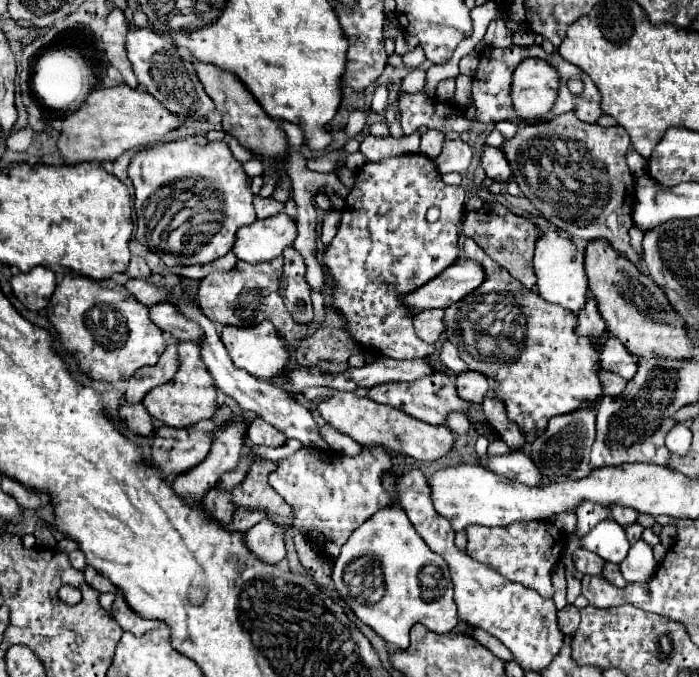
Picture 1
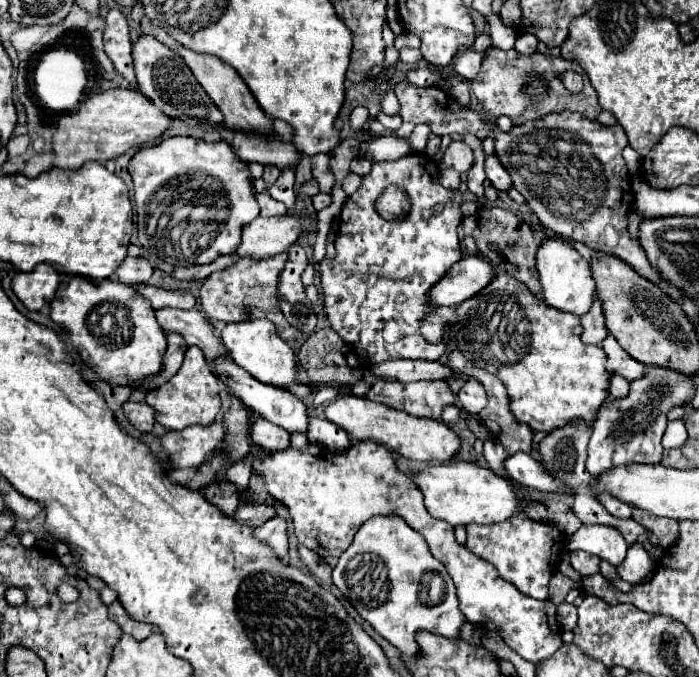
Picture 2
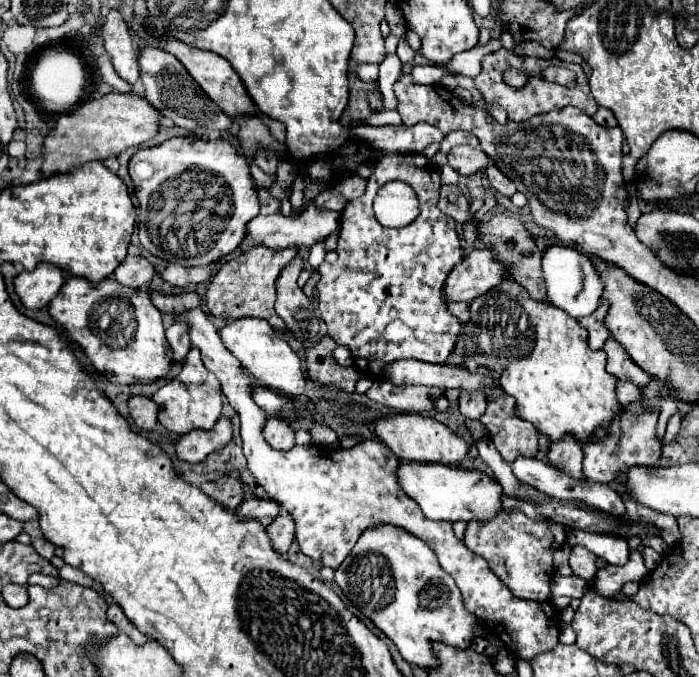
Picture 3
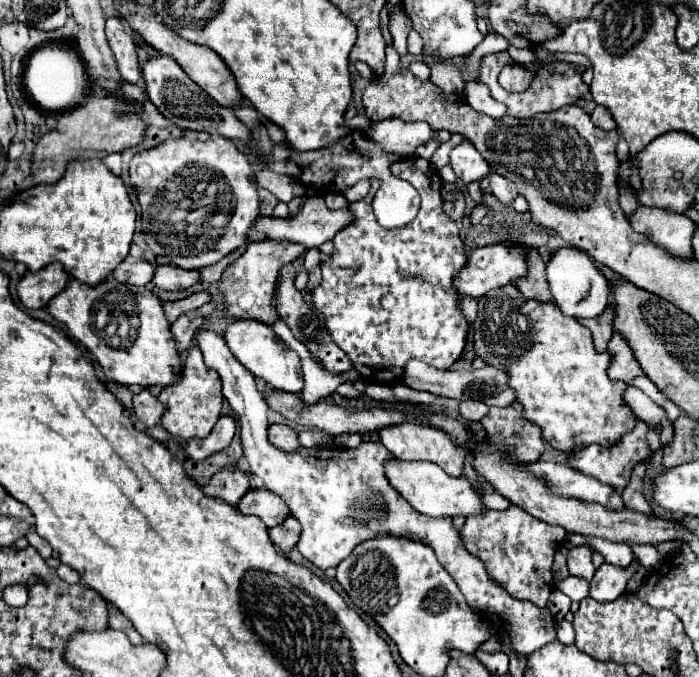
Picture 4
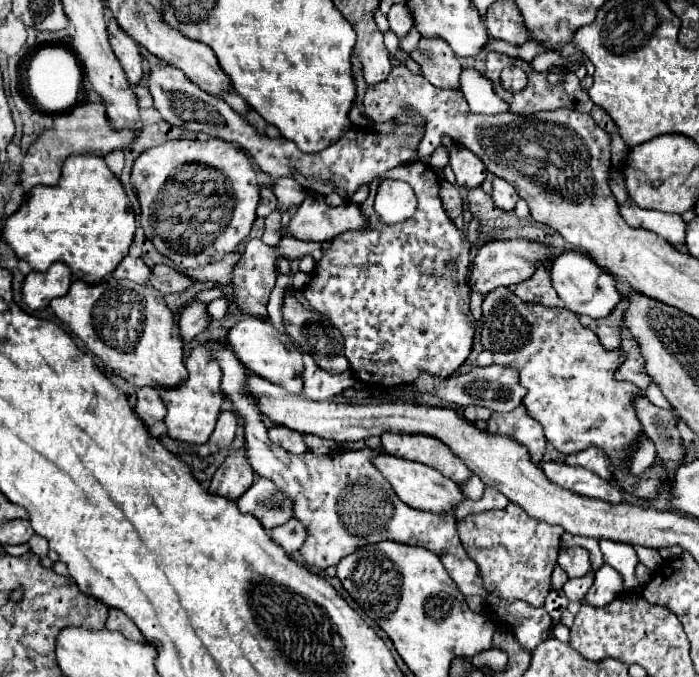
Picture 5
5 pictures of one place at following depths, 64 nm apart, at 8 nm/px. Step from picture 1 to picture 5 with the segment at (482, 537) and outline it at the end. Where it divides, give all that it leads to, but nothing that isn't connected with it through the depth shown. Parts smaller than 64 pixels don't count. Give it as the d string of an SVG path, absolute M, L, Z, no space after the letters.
M508 504L504 510L468 514L458 522L458 534L468 556L480 566L480 574L490 592L506 600L524 600L530 606L544 606L550 592L550 574L557 563L560 538L564 534L560 526L534 520L520 506Z

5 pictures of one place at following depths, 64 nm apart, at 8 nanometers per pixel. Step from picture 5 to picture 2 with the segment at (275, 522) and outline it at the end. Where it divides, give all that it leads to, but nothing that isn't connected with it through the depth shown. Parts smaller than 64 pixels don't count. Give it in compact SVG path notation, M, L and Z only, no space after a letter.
M240 504L236 508L234 520L240 524L252 524L260 526L264 520L270 520L274 516L274 508L268 504Z

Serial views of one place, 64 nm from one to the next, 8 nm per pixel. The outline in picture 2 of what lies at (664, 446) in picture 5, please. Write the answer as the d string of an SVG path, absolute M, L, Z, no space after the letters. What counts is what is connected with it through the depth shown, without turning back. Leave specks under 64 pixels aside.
M612 374L612 378L610 378L610 394L614 396L614 398L624 398L626 394L628 394L628 384L630 382L626 382L622 376L616 376L616 374Z

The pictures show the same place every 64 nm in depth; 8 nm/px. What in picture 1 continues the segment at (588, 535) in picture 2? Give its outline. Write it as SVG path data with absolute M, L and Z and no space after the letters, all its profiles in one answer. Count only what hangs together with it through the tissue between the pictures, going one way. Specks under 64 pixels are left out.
M608 518L582 538L582 548L592 550L594 554L602 556L606 562L620 564L628 554L630 542L626 538L624 528L620 528L620 524Z

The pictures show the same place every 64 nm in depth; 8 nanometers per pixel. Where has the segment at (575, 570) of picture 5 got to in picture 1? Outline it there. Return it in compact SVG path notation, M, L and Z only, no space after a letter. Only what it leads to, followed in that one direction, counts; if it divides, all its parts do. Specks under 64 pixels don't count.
M580 548L574 552L574 566L582 574L602 574L604 560L600 556L596 556L594 552Z

